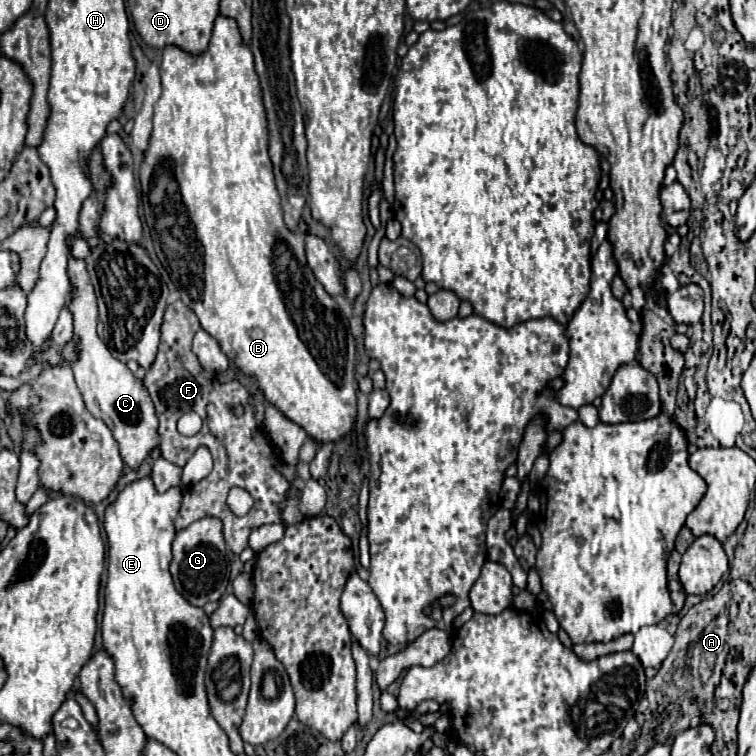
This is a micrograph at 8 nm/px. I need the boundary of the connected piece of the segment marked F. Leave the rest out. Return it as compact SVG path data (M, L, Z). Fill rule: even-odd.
M181 300L169 304L161 326L159 352L147 376L143 378L143 384L147 386L155 402L155 410L159 416L159 434L161 434L159 450L165 460L183 466L199 446L207 446L213 458L217 454L223 456L225 462L223 468L213 468L207 478L197 482L195 486L189 486L183 492L183 502L175 518L175 530L185 530L191 522L197 522L199 518L207 518L207 516L219 518L223 522L223 536L227 548L235 554L241 554L247 548L249 534L255 528L263 524L281 522L279 504L285 500L285 494L291 488L291 484L285 480L283 474L275 470L279 456L275 456L273 446L269 444L263 430L255 422L255 414L249 404L247 390L239 384L239 380L231 380L229 384L219 384L209 372L201 368L197 356L191 352L191 340L199 328L201 326L195 312L187 308ZM185 412L197 412L203 418L203 428L195 436L183 436L177 430L177 420ZM233 486L247 490L255 500L253 508L245 516L233 516L233 512L225 502L227 492Z

